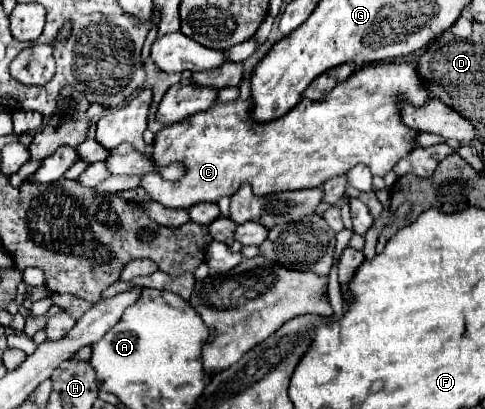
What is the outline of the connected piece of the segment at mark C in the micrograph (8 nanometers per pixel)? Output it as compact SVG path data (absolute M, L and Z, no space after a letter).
M408 63L366 65L358 69L354 75L350 75L346 81L338 83L324 99L310 101L302 97L290 113L270 123L250 121L250 101L214 105L208 111L190 117L188 121L164 127L154 137L150 159L160 167L182 163L186 167L184 177L178 181L166 181L160 173L146 173L140 179L140 185L156 203L164 207L190 209L198 203L216 203L220 197L236 193L242 183L248 183L254 195L272 195L282 191L322 187L328 179L348 173L358 163L368 165L372 175L384 177L402 157L406 157L412 151L412 139L416 135L414 129L408 129L400 121L400 99L408 99L412 105L422 105L430 99L414 67Z

